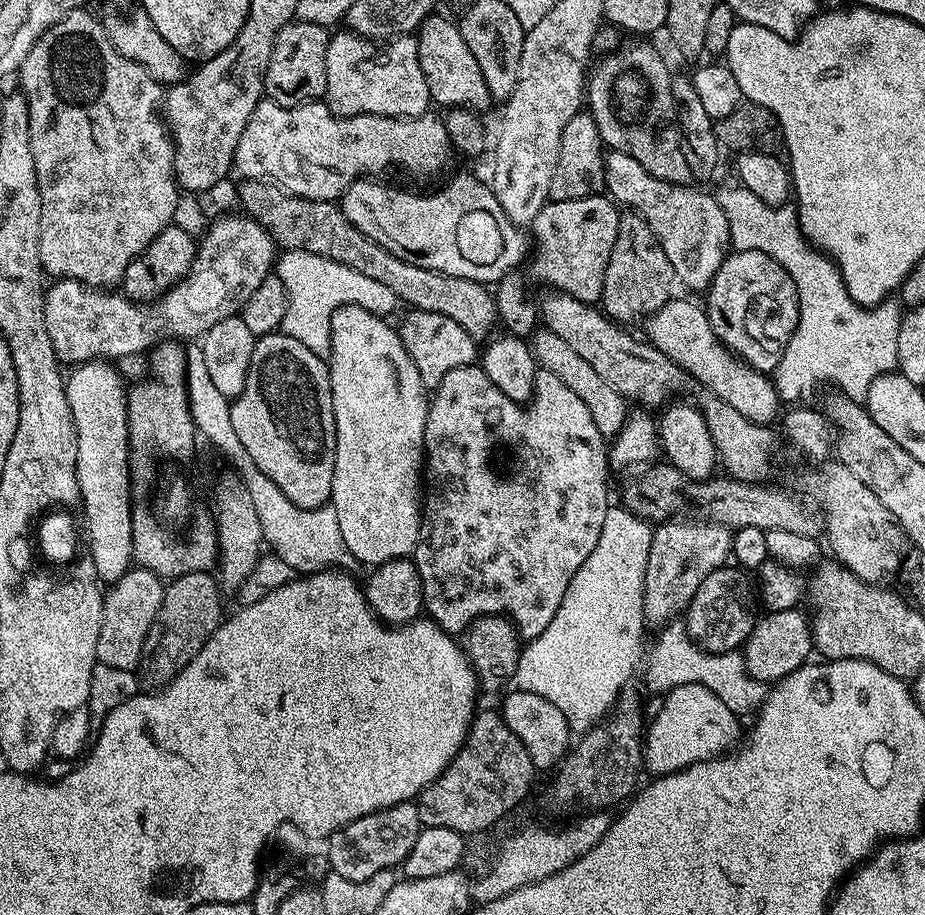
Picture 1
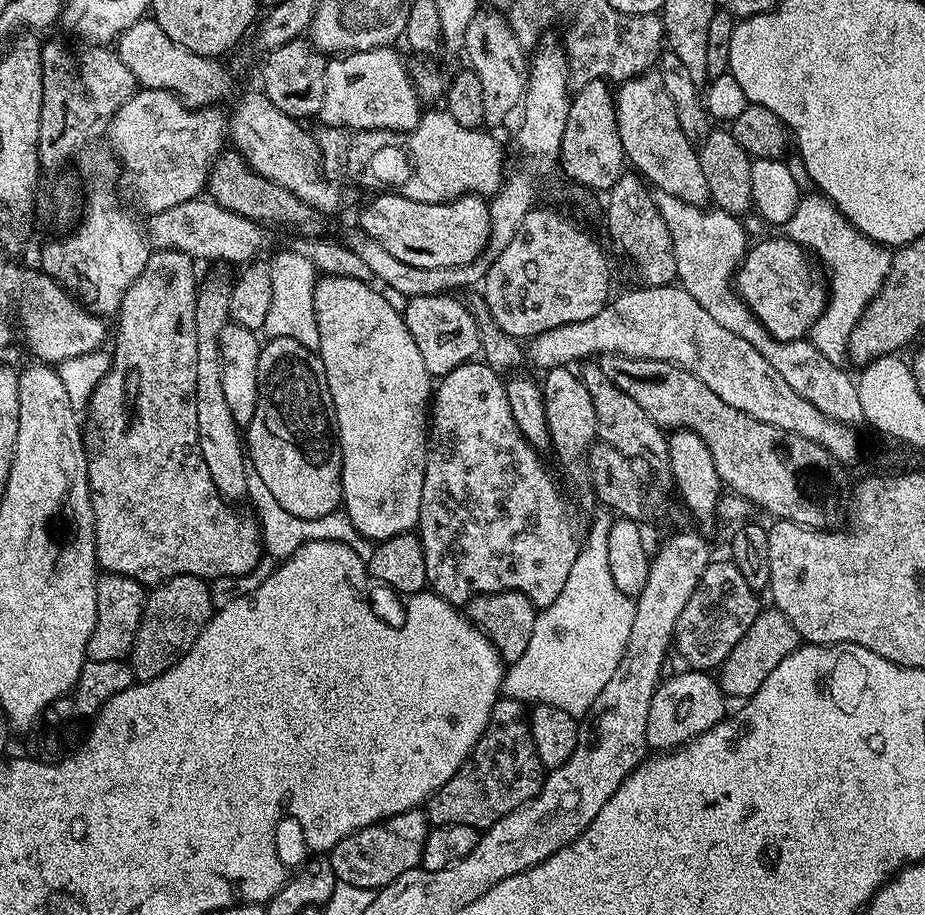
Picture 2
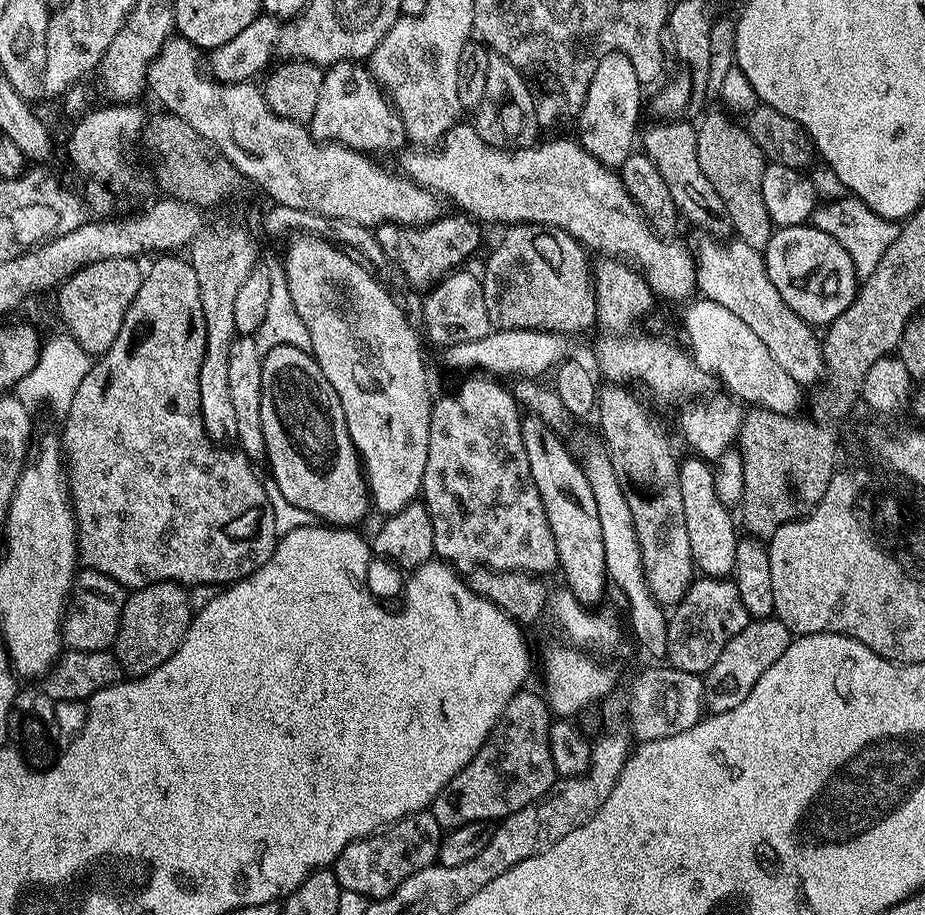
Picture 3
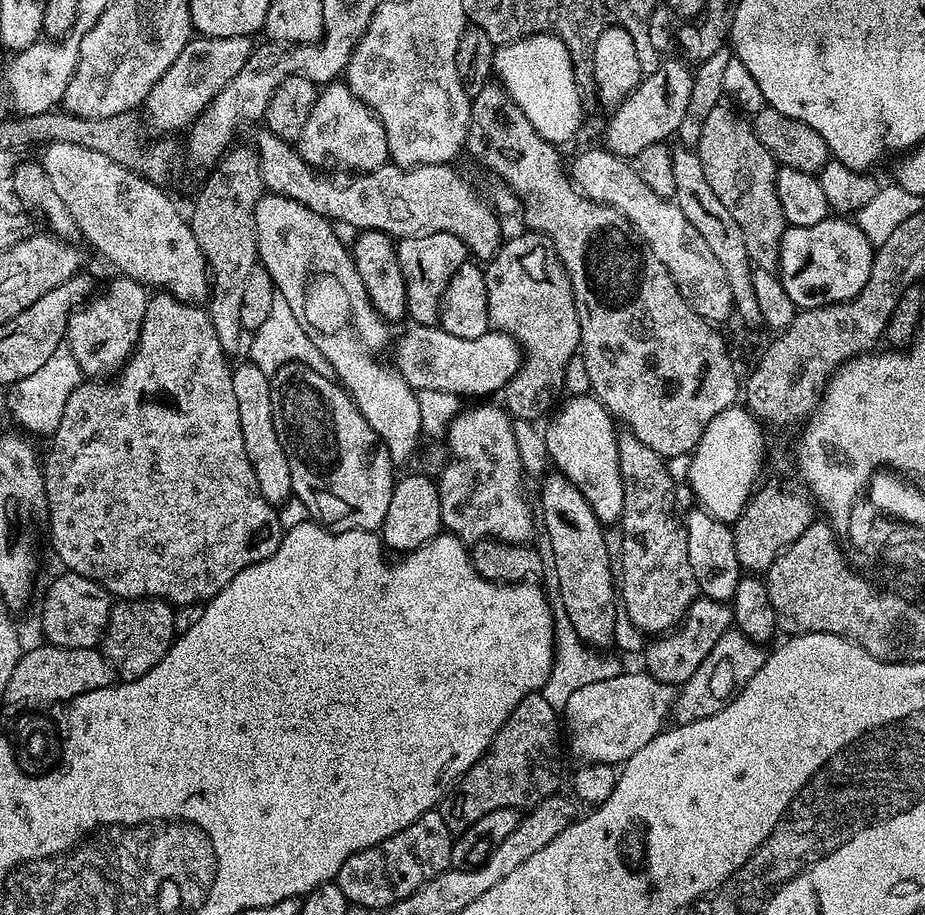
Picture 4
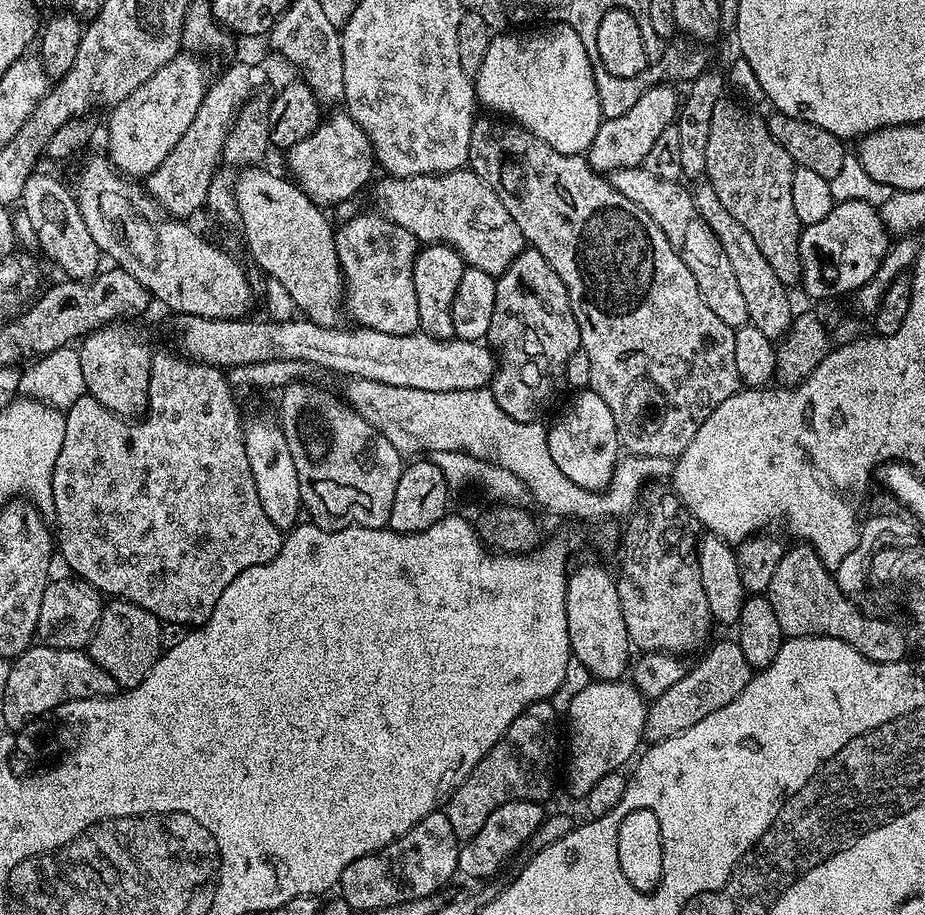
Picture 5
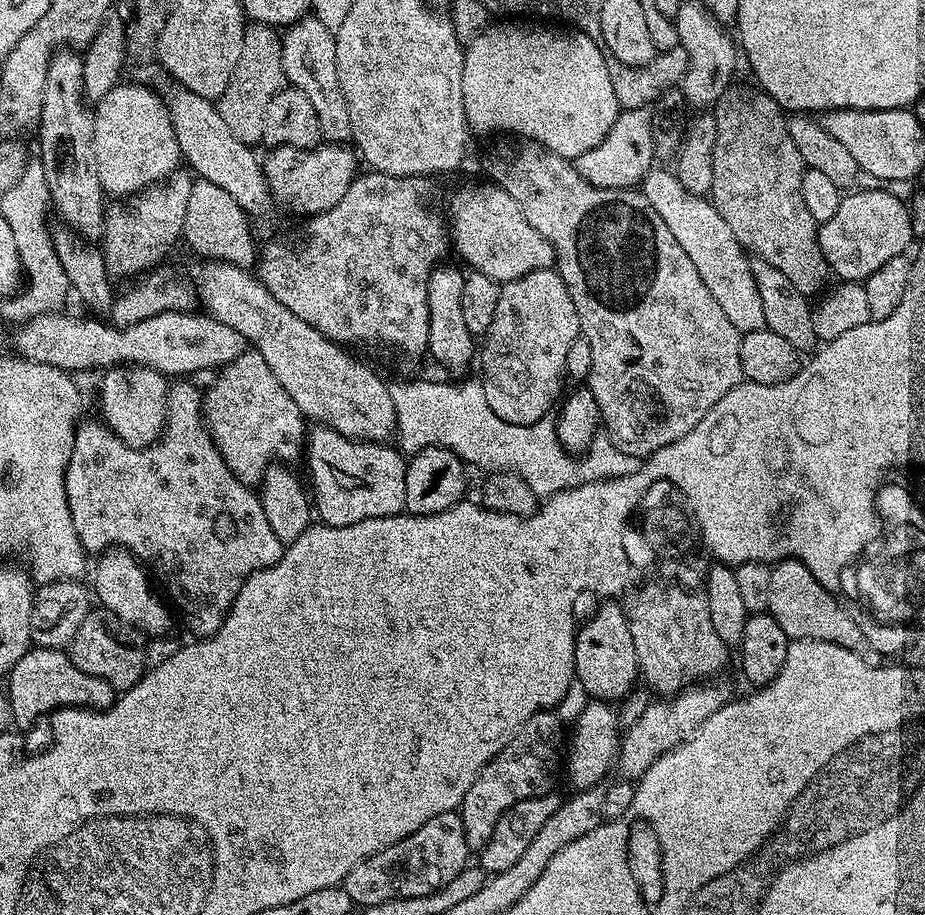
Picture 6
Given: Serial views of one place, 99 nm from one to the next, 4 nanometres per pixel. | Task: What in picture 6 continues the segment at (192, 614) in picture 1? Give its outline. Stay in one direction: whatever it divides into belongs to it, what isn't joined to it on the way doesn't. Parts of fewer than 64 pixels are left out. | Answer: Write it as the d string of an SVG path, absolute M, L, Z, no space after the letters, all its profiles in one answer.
M92 610L82 622L82 626L78 626L78 634L74 634L66 651L74 666L78 666L78 670L86 670L86 674L94 674L94 678L102 678L102 682L110 682L110 686L114 686L117 693L123 694L144 676L145 643L145 633L133 624L124 624L116 616L105 614L100 610L97 612Z

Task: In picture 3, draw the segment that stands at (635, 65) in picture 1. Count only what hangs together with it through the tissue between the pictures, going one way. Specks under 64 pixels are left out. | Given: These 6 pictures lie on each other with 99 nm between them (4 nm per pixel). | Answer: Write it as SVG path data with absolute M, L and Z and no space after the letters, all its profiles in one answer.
M656 122L653 128L643 129L642 152L648 156L650 162L658 168L666 187L670 190L670 196L674 200L674 206L681 217L688 219L696 228L701 228L701 233L712 238L724 238L732 232L732 223L726 214L726 206L722 206L722 198L718 198L718 190L710 186L710 178L702 174L702 166L698 166L698 138L696 128L685 122Z

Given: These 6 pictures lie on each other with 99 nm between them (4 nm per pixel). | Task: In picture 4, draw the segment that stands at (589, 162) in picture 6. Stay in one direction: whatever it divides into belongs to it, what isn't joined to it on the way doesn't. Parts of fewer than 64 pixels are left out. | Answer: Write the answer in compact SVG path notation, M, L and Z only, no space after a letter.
M665 59L658 71L649 76L644 76L639 86L619 103L621 105L609 120L608 129L604 132L602 144L607 151L612 152L615 156L631 158L641 153L646 146L665 142L669 139L668 136L675 137L679 133L682 117L686 114L686 106L690 102L690 86L692 85L693 74L693 69L683 59L680 60Z

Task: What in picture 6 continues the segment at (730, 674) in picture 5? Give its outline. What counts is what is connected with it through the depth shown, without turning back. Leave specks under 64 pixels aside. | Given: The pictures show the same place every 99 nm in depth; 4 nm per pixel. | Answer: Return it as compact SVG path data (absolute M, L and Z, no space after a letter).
M724 679L686 688L671 698L660 698L650 706L646 706L642 718L638 718L634 726L627 728L619 741L618 768L620 764L620 772L624 775L621 777L643 776L646 770L650 770L650 766L654 766L654 762L658 762L660 756L673 752L680 744L685 744L704 725L706 718L710 718L710 714L714 714L723 704L729 703L734 693L732 693L731 682Z

